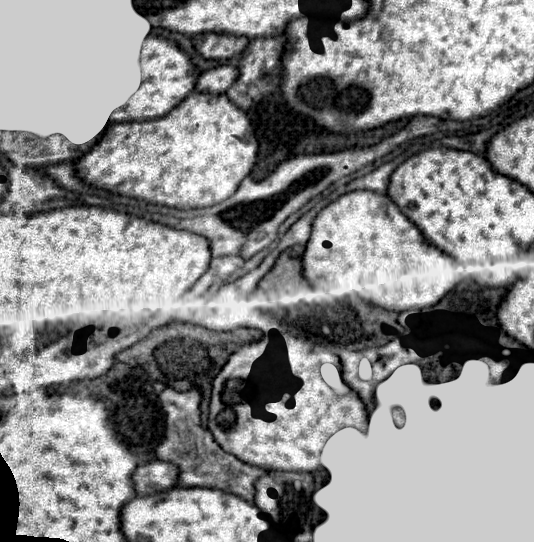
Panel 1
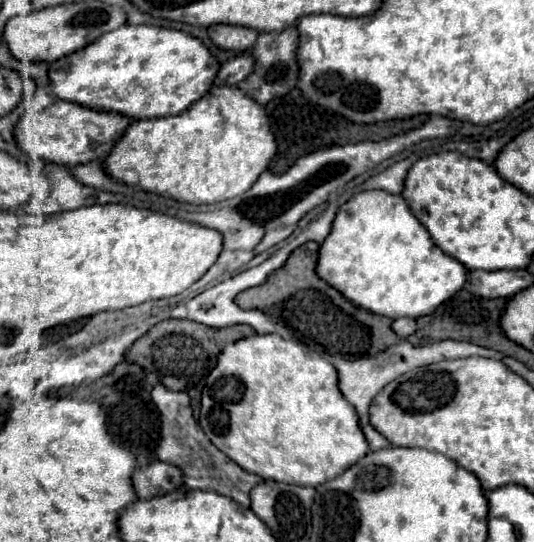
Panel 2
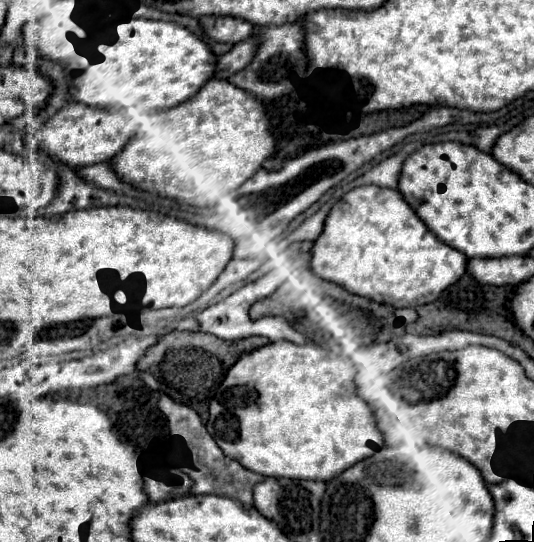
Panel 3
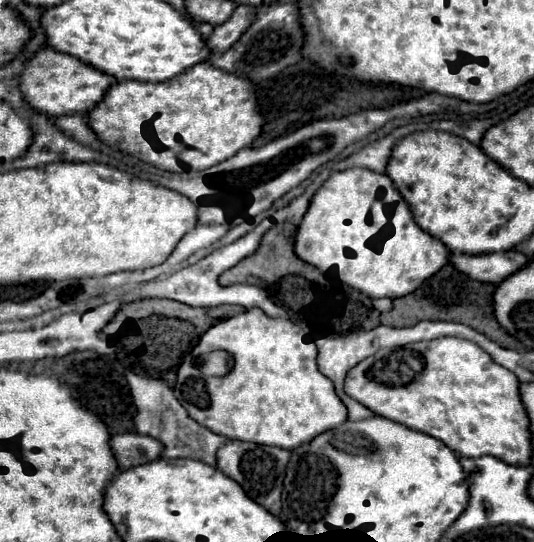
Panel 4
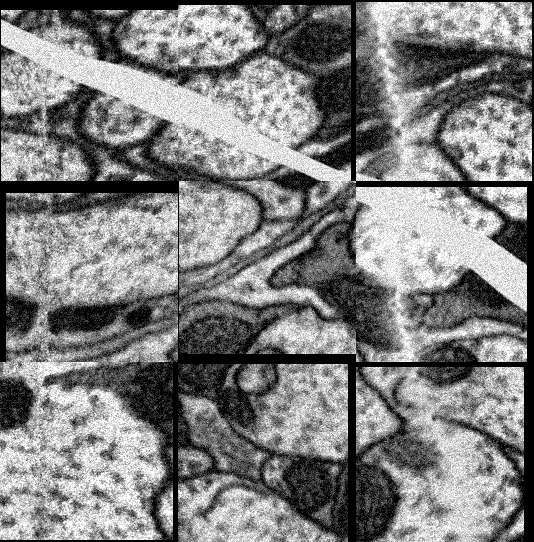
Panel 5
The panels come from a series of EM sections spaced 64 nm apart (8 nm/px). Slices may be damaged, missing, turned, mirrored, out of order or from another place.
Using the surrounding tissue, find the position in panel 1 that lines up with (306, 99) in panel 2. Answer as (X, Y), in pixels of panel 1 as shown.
(299, 104)

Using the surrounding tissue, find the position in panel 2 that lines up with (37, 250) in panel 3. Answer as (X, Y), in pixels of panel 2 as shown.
(46, 246)

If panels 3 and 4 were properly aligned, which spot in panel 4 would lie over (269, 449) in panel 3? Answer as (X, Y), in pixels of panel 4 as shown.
(235, 415)

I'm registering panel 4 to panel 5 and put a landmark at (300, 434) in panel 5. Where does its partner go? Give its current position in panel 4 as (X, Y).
(257, 421)

